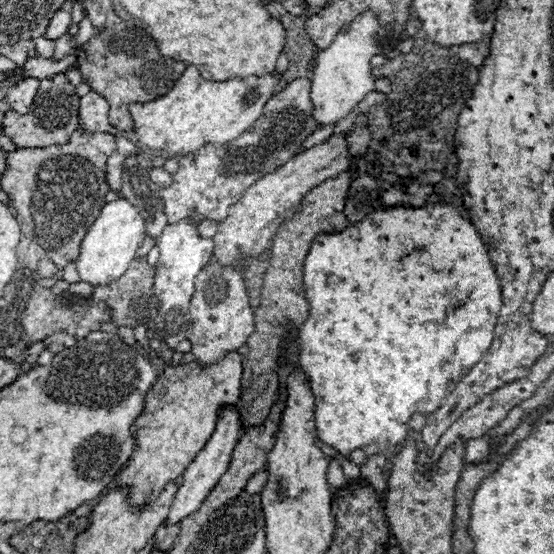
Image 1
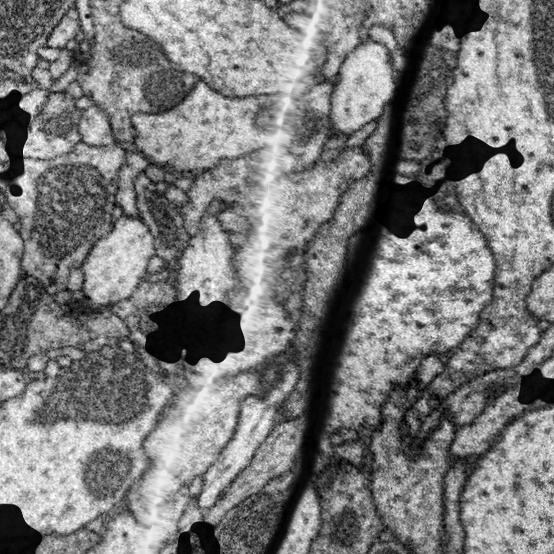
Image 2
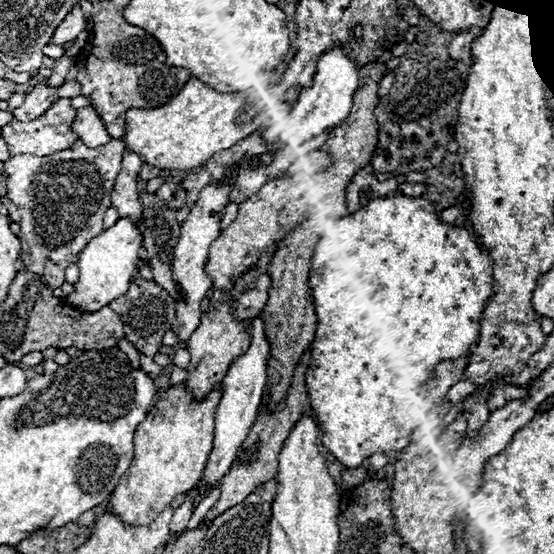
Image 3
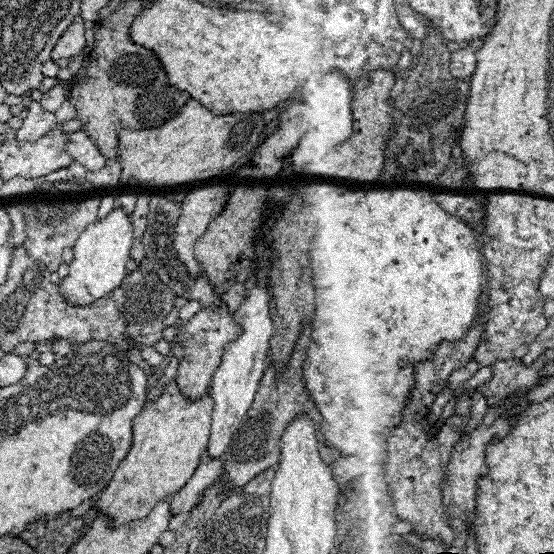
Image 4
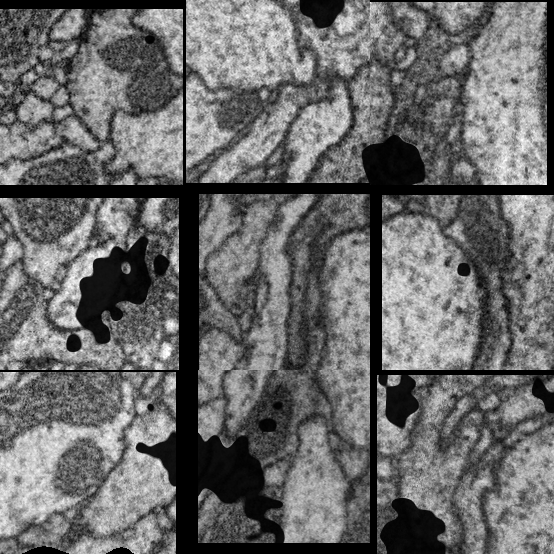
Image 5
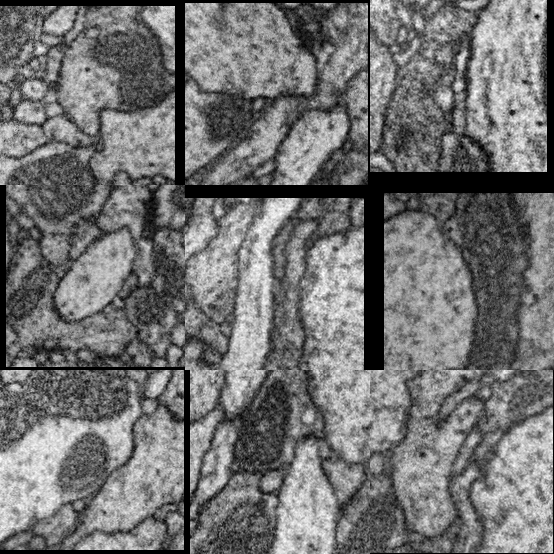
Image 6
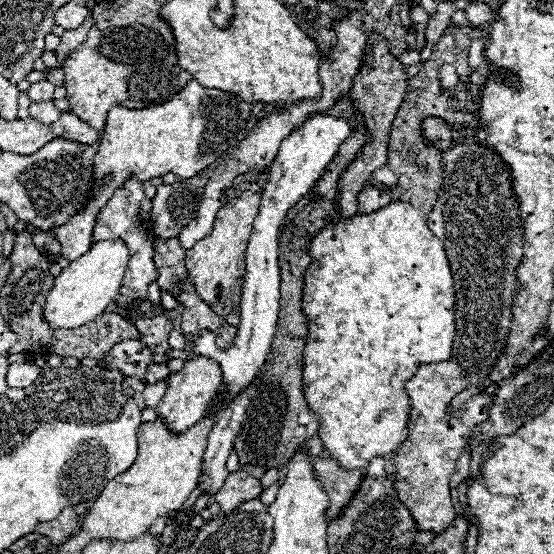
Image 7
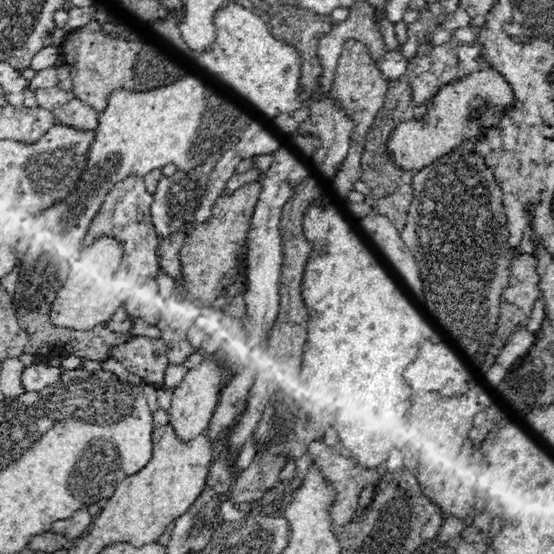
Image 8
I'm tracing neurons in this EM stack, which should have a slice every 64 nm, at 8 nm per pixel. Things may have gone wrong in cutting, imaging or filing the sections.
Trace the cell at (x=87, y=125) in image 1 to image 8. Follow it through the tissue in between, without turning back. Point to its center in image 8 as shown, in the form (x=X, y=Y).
(x=77, y=115)

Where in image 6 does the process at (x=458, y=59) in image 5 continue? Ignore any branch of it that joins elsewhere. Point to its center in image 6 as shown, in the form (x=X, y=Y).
(x=445, y=56)

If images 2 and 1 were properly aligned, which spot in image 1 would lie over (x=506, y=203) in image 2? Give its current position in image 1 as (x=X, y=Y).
(x=511, y=214)

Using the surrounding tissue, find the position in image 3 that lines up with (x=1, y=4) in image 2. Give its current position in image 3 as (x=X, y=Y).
(x=4, y=2)

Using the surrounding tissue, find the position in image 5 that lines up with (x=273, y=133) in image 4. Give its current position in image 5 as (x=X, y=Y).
(x=271, y=106)

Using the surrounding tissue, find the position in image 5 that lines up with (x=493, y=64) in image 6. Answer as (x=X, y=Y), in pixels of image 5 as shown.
(x=494, y=78)

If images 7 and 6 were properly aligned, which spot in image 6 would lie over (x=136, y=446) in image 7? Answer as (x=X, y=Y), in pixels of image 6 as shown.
(x=135, y=442)

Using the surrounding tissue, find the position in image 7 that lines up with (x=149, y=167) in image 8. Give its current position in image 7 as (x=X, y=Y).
(x=148, y=180)

